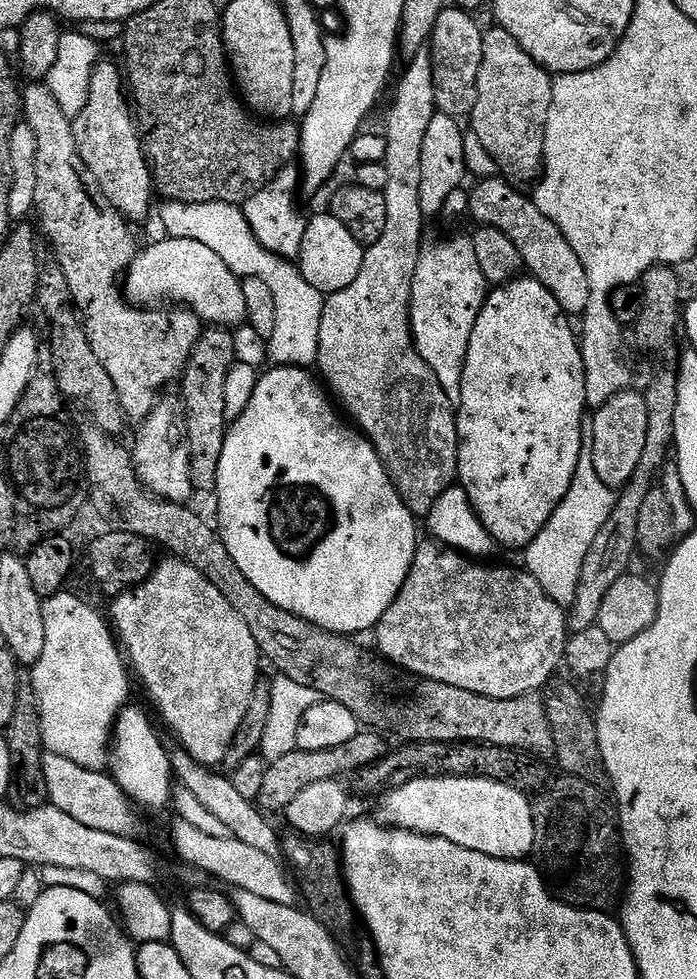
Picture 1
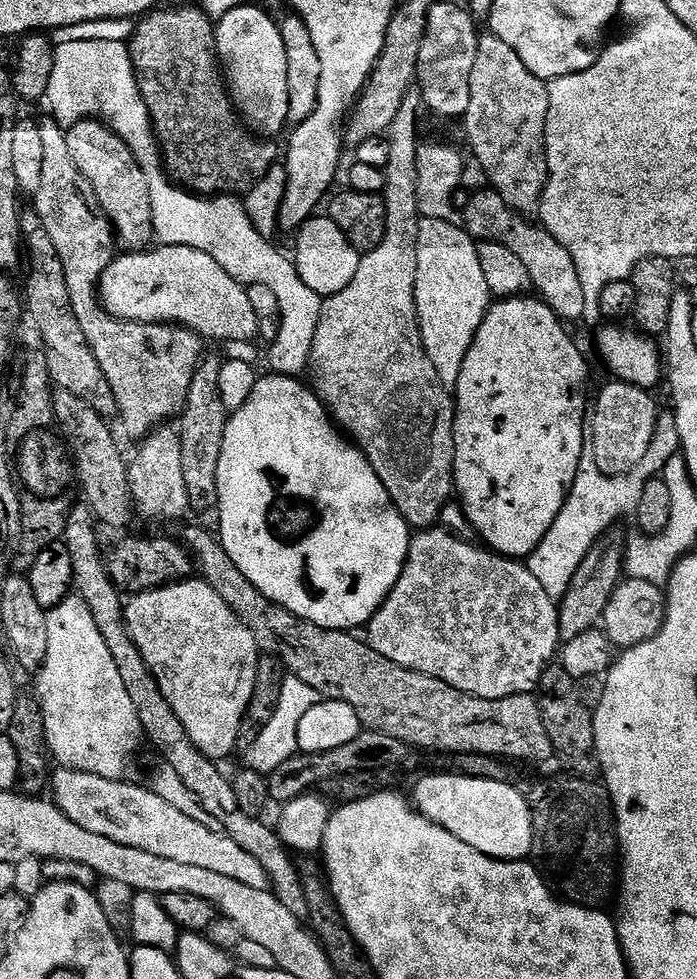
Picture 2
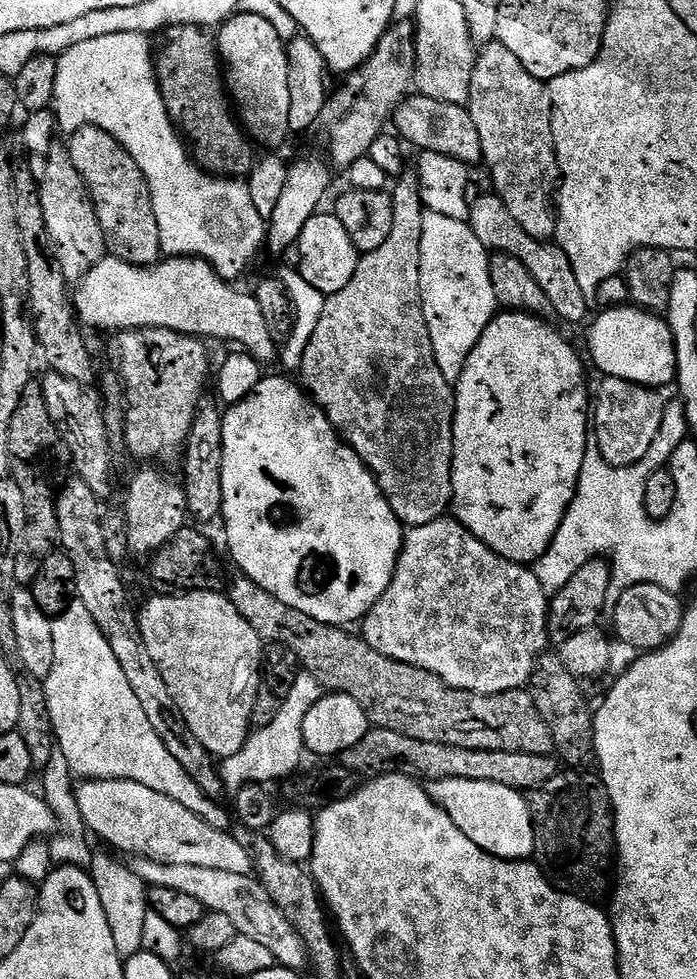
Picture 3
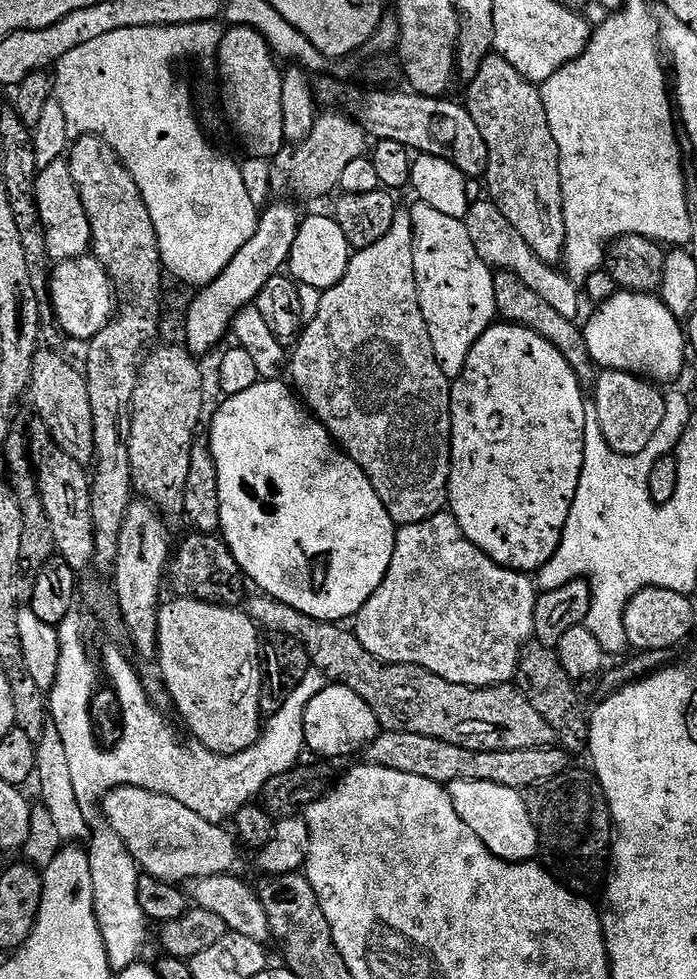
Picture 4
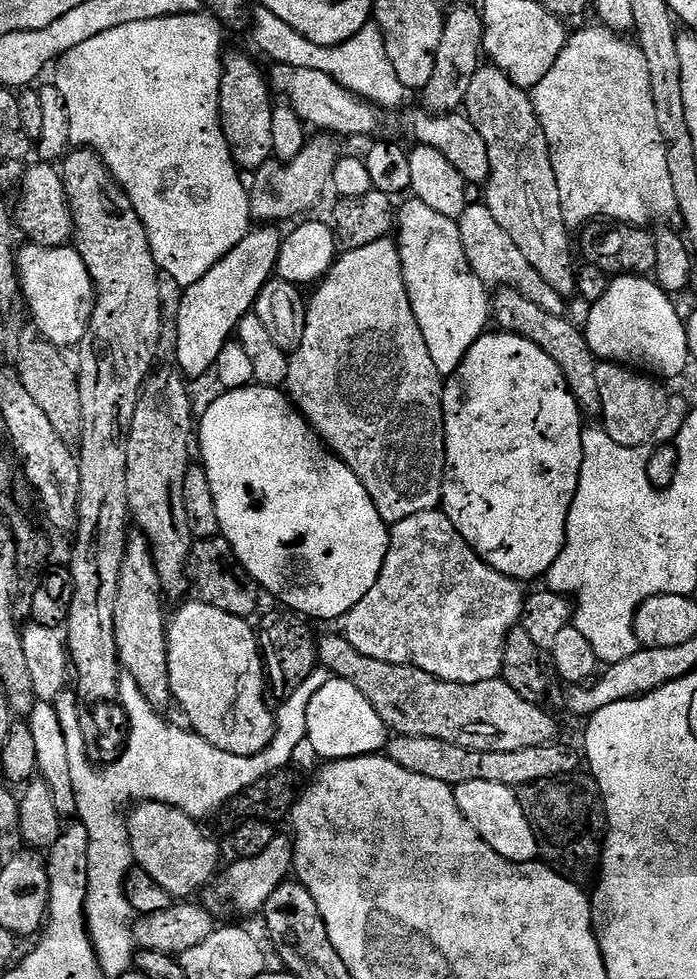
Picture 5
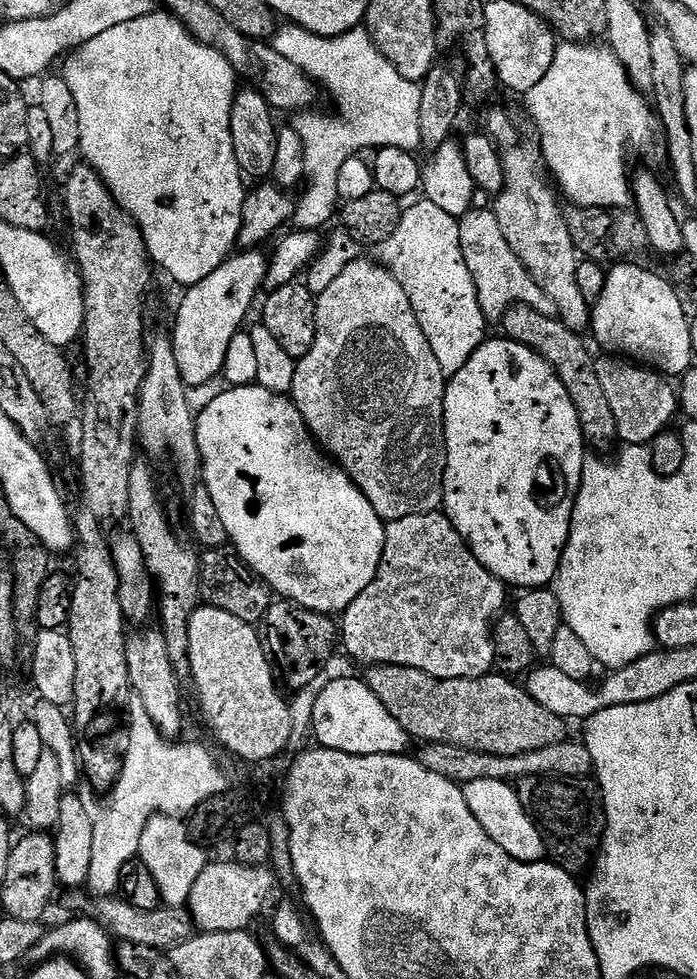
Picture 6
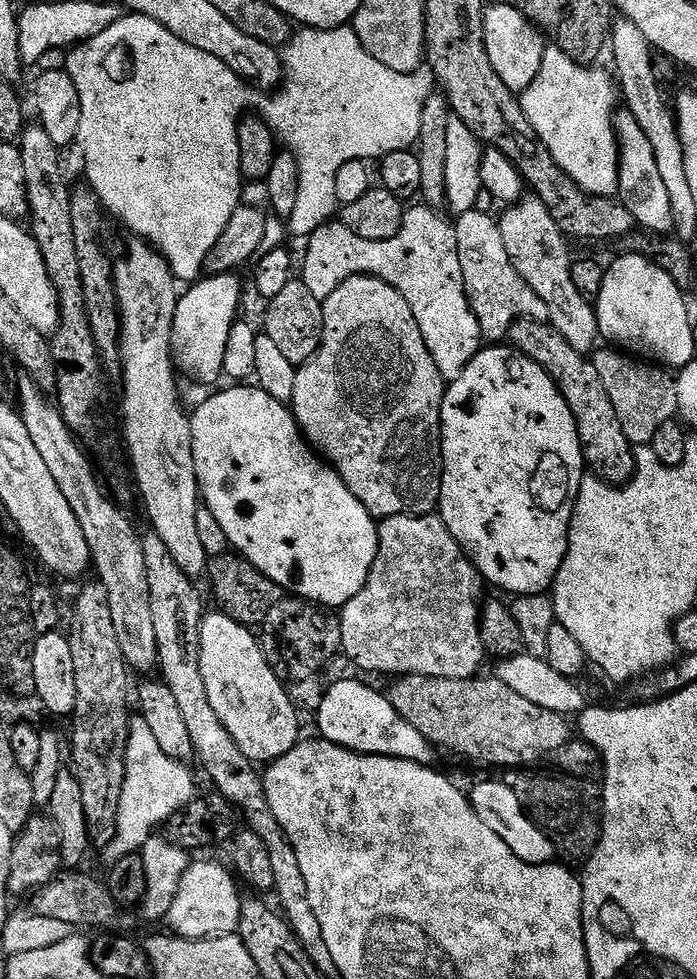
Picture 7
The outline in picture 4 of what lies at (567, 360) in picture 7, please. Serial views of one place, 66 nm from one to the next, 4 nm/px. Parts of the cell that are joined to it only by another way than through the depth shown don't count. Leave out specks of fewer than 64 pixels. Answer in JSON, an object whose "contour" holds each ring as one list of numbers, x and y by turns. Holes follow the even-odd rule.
{"contour":[[501,271,495,273,494,302,496,303,496,315,501,321,517,324,542,334,542,338,546,338,546,342,550,342,550,346,554,346,558,354,562,354,562,358,570,362,581,385,588,386,595,381,598,369,596,363,590,358,590,350,586,350,586,338,581,325,570,318,562,318,562,314,558,314,558,310,553,310,550,302,545,302,540,295,534,294,534,290,530,290,530,286,526,286,526,282,518,278,518,274]]}

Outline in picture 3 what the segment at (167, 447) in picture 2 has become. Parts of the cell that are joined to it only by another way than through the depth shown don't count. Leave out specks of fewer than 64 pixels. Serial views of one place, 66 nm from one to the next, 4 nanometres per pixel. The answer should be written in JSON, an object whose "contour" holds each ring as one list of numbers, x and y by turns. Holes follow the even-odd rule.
{"contour":[[156,466,141,468,144,468,141,472,133,474,132,481,128,484,128,493,124,496,124,536,134,555,148,558,166,546,166,542,170,542,178,530,186,527,189,515,184,486,179,479,171,480,164,473,167,471]]}

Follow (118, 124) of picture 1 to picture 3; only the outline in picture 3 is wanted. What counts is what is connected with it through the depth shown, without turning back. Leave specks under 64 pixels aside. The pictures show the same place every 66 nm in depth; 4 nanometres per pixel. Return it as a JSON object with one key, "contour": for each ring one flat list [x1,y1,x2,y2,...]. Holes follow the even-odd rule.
{"contour":[[88,124,67,137,68,156,74,162,74,170,82,174,102,226,107,251,131,264,151,266,162,259,158,218,154,214,154,202,150,198,150,186,138,170,138,162,106,130]]}

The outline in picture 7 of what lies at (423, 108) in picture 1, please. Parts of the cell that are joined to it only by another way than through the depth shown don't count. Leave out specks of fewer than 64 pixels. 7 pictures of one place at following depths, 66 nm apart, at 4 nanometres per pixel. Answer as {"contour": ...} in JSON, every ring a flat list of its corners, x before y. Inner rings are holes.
{"contour":[[355,276,334,294,330,294,324,301,324,329,320,339,320,349,296,369,294,378,294,394,290,401,293,416,296,417,296,424,304,433,304,439,309,445,331,467,337,477,350,490,354,498,372,516,383,518,385,516,427,516,437,511,440,502,440,475,444,472,444,459,442,458,442,446,440,445,440,419,442,418,442,402,444,401,444,390,446,381,444,375,434,366,434,358,430,358,430,350,426,350,426,338,422,338,422,330,418,330,418,322,414,319,414,310,410,310,410,302,394,290,386,282,382,282,376,276]]}

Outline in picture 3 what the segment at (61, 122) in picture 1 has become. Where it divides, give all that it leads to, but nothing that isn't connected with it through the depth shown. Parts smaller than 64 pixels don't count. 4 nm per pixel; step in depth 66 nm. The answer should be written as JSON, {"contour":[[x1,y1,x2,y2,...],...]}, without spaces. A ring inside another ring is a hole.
{"contour":[[53,147,38,191,42,198,42,214,46,214,46,230,56,245,56,257,62,266,62,274,69,282,79,282,99,260,104,259,106,245,98,214,88,196,88,188,82,174,74,170,67,147],[134,328,120,330,112,340,114,365,122,381,124,393,124,446,133,452,140,462,155,462,168,466,171,460,179,461,188,441,190,426,194,424,196,413,202,407,200,395,204,392,204,383,209,383,208,352,204,349,205,341,195,336,187,336,165,328]]}

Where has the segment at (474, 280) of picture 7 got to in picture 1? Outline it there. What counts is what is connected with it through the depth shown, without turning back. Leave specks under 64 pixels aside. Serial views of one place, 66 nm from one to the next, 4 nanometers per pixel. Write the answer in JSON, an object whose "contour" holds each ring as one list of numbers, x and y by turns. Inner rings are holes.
{"contour":[[484,178,479,181,476,189,471,189,469,195,468,212,480,226,497,228,518,246,518,254,522,254,527,275,533,280,542,282,550,294,567,312,569,317,583,317,592,297,590,278,586,278,586,270,582,262,578,262,578,254,574,254,574,246,566,242,562,230,558,230,556,223,542,210,538,210,535,199,523,196,516,189,511,188,509,181,504,178]]}

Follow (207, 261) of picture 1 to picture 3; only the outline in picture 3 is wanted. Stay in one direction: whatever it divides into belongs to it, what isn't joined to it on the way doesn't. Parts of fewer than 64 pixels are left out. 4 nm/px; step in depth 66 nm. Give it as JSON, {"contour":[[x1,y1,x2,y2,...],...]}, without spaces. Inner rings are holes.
{"contour":[[108,254,104,259,99,260,98,263,88,271,78,282,77,290,74,292,74,311,78,317,79,323,85,329,91,328,112,328,111,330,131,330,134,328,165,328,166,330,174,330,181,332,187,336,195,336,197,338,209,338,213,336,216,340,233,340,236,346,247,351,248,355,252,356,261,366,268,366,271,360,275,361,278,356,278,341,270,334,270,326,266,326,266,318,262,315,262,310,258,306,255,295,244,292,239,292,236,286,233,286,229,281,222,279,212,266,204,260,197,260,191,256,174,256,171,258,161,259,159,264,151,266,141,266,139,264,131,264,125,260,120,260,117,256]]}

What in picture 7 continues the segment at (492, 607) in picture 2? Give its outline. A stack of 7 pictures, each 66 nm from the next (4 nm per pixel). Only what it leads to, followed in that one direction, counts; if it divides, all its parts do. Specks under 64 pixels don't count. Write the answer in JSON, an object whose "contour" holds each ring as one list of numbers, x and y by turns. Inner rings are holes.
{"contour":[[439,515,427,516,385,516,379,521,380,537,378,538,378,554,374,558,374,566,366,578,366,586,346,602,339,613,342,626,342,652,347,659,356,665,361,673,381,672,387,678,399,678,402,676,433,676,434,678,450,678,451,680,471,680,476,672,486,661,486,653,482,646,482,634,480,633,480,584,482,577,472,565,467,554,460,549,460,543,446,530,446,526,440,521]]}

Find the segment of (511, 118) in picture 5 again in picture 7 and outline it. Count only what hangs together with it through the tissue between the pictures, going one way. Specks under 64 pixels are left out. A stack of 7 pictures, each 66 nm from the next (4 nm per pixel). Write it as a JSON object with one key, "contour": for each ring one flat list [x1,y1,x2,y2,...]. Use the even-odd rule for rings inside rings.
{"contour":[[521,198,515,204,505,207,503,209,504,216,499,217,502,242,506,242,506,254,510,254,510,262,514,262,514,270,518,270,518,274,522,274,522,282,526,282,530,286,530,290,534,290,534,294,538,294,538,298,542,298,542,302,546,302,548,323,552,328,558,330,558,334,562,334,562,338,566,338,566,342,570,342,570,346,574,346,574,350,585,354,591,353,597,347,596,340,601,339,600,327,593,301,578,294,578,289,574,286,572,277,574,253,568,249,569,237,565,236,564,229,558,226,558,222,540,199,528,199]]}

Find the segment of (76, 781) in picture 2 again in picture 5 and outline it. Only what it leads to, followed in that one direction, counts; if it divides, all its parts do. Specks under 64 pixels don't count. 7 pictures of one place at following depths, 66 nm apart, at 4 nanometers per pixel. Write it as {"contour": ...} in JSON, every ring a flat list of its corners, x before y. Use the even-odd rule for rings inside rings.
{"contour":[[146,800,137,803,131,811,132,810,132,816,130,812,130,815,127,817,127,822,133,861,135,861,139,867,144,868,146,874,150,874,150,878,154,878,154,882,158,882,158,886,162,886,162,890,169,892,173,898,195,897,192,895,194,895,212,875,215,877,218,869,221,867,219,846,196,825,199,823,197,823,193,817,187,816,185,812,178,810,174,806,159,804,153,800]]}

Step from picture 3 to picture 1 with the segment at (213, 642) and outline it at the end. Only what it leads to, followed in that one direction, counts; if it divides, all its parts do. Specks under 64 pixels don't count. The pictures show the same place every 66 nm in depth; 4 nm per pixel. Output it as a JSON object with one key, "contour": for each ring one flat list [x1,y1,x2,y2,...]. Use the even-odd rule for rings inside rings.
{"contour":[[161,559,153,568,152,573,140,584,137,584,135,588,129,588,121,592,119,596,111,601,112,620,110,616,110,624,122,645,123,651,126,653,127,663,130,665,135,679,137,676,144,683,144,688,148,691,153,706,160,711,160,716,168,723,169,730,176,732,177,738,180,739,179,747,191,754,199,764,220,766,223,765,228,748,234,742,234,734,238,734,238,726,242,726,242,718,246,718,246,706,250,706,250,698,256,689,256,681,261,679,260,664,262,665,262,657,260,647,254,642,254,634,250,634,246,622,242,622,242,618,238,618,238,614,234,614,230,602,226,602,226,598,222,598,222,593,216,587,210,586,210,582,205,576,198,574,198,570,194,570,194,566,190,566,185,560,167,559]]}

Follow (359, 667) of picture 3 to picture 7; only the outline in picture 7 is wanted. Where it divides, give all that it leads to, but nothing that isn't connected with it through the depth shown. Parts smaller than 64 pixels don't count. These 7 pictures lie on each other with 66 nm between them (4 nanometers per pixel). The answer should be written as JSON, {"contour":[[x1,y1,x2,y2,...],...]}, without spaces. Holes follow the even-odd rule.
{"contour":[[402,676,391,681,386,688,388,700,437,749,445,748,448,752,457,752,468,760,477,760,480,764,493,764,499,770,519,770,525,766,539,765,539,760,555,757,562,746,573,739,574,728,562,714,554,710,542,710,542,706,534,706,522,694,514,694,506,682,489,678,489,680,451,680,450,678,434,678,433,676]]}

